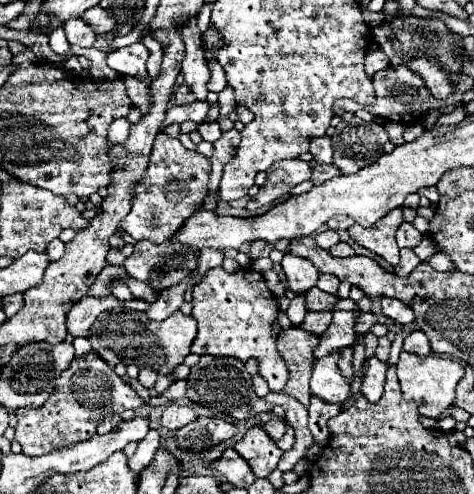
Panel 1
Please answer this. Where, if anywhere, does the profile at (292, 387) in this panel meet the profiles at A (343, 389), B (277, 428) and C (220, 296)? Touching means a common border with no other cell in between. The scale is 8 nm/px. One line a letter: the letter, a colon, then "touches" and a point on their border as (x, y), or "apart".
A: touches (310, 377)
B: apart
C: touches (285, 366)

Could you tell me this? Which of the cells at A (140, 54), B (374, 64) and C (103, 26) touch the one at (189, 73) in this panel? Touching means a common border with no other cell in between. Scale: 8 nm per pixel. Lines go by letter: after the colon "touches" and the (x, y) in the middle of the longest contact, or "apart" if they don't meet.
A: apart
B: apart
C: apart

